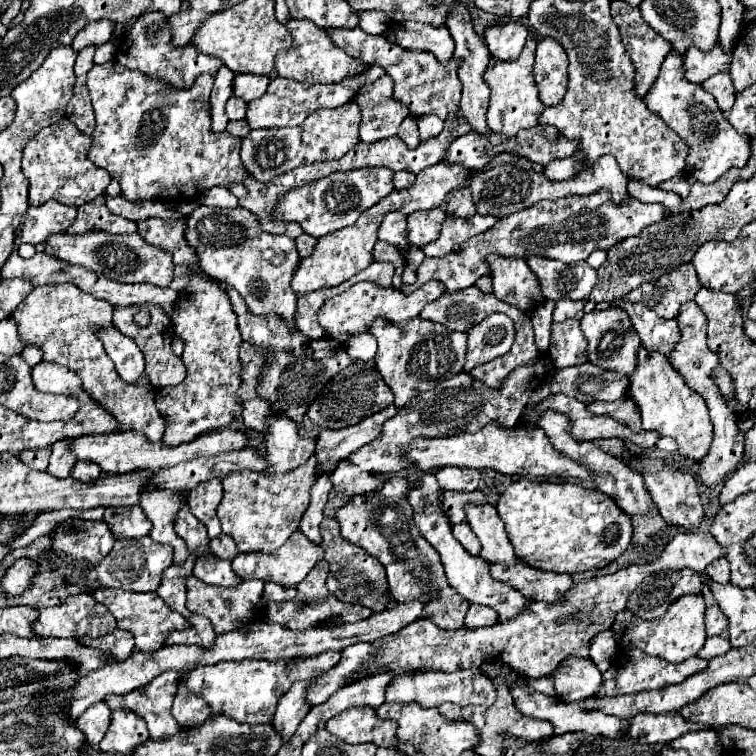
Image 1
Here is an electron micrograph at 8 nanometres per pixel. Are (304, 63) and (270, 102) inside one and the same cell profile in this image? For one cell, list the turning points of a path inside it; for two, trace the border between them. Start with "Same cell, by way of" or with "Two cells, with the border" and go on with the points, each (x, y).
Two cells, with the border (277, 75), (281, 76), (282, 78), (289, 78), (290, 80), (297, 80), (298, 82), (303, 83), (342, 83)

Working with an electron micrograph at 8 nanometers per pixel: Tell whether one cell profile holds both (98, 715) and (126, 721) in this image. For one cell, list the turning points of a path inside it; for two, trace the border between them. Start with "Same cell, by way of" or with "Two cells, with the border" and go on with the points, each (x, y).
Two cells, with the border (98, 748), (99, 743), (102, 741), (102, 738), (106, 735), (107, 729), (109, 728), (111, 711)

